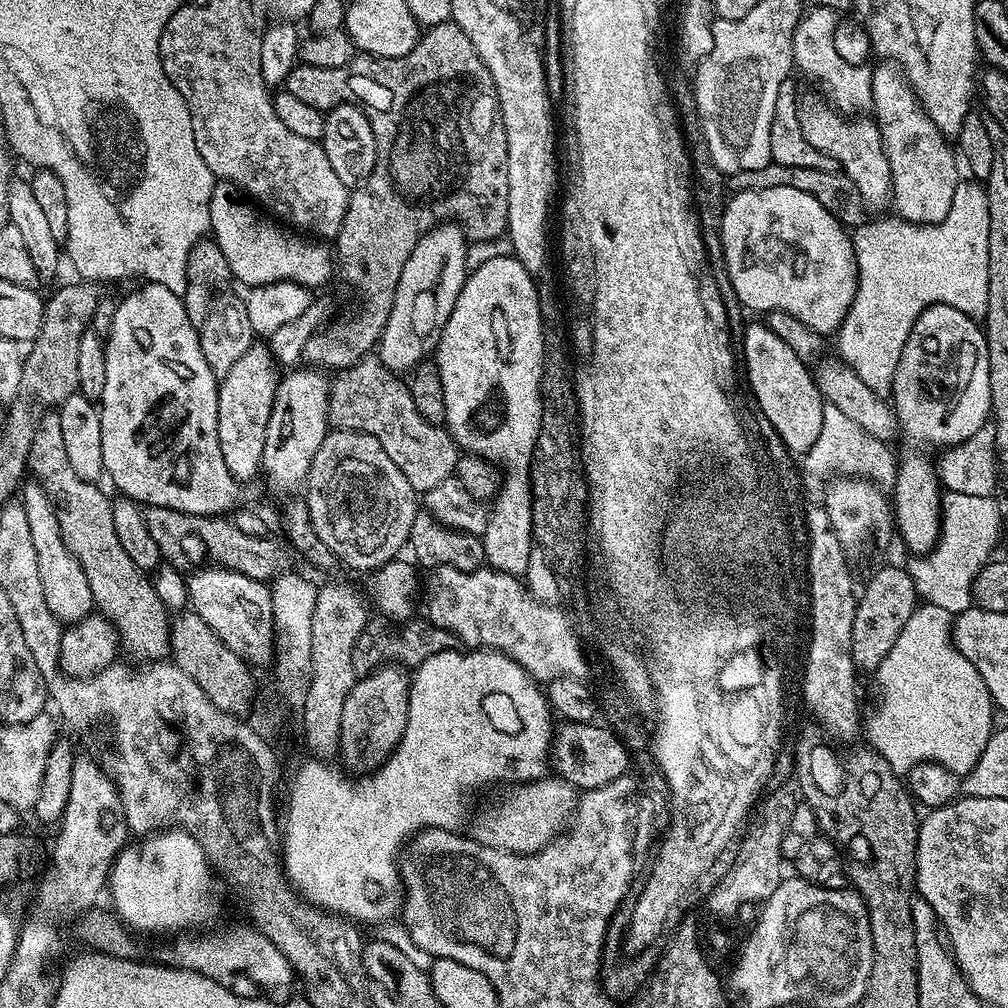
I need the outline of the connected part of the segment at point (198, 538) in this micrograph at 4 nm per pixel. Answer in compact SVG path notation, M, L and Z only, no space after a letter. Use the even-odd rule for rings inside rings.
M170 507L144 508L146 526L158 545L161 559L176 571L186 574L202 568L206 563L236 570L252 579L270 582L291 569L289 547L273 536L248 535L224 516L190 515Z

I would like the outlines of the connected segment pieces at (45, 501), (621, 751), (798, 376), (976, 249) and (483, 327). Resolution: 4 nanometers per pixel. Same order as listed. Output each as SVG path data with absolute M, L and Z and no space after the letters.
M28 482L22 488L22 503L26 510L26 522L30 525L30 538L38 554L38 578L42 578L42 595L46 597L46 606L50 606L50 614L54 614L64 626L76 624L82 618L93 615L94 605L90 582L86 582L86 570L78 566L78 558L70 554L62 538L52 500L40 484Z
M564 722L555 729L552 738L551 771L578 790L601 788L629 771L630 751L624 740L611 727L599 728L598 725L596 722L586 724Z
M764 322L745 323L742 339L742 376L745 381L748 379L747 391L762 413L766 414L788 452L807 454L810 446L818 442L818 434L822 434L822 414L825 405L825 400L820 396L819 388L815 384L813 369L804 363L802 358L798 358L794 350L790 350Z
M961 182L954 190L950 214L946 214L942 222L911 224L909 220L891 218L876 220L873 224L865 222L851 233L852 252L856 255L856 293L846 318L840 323L838 356L876 393L891 393L906 338L910 338L910 330L922 310L931 304L945 304L973 318L983 317L988 310L988 193L979 183L971 183Z
M513 255L490 258L482 266L471 269L434 353L438 374L442 378L442 394L446 398L444 424L453 442L465 453L497 465L502 473L500 490L491 501L488 525L482 537L484 559L487 567L517 578L525 575L533 548L532 457L536 455L540 429L540 379L544 369L537 285L533 273L528 272Z

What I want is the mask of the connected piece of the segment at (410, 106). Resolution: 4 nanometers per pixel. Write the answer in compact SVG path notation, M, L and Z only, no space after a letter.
M454 23L433 24L421 35L420 40L410 50L410 54L398 58L382 58L381 56L357 55L351 62L341 68L323 68L322 66L310 66L309 64L297 63L296 68L290 70L283 87L294 98L306 102L306 106L314 106L321 110L337 108L340 104L355 104L366 114L370 126L374 130L374 142L376 143L376 165L362 186L351 189L348 197L348 209L340 223L340 229L334 237L334 268L354 291L360 292L360 309L353 316L340 316L328 321L323 329L311 336L306 342L306 350L303 359L309 365L319 366L321 369L339 370L354 365L363 360L379 345L380 335L384 332L386 322L390 318L390 310L394 302L394 294L398 286L398 278L402 274L402 266L406 266L406 258L418 246L420 239L431 230L445 222L455 222L469 241L499 240L505 235L508 228L508 147L506 146L506 130L500 117L500 103L496 97L494 78L490 78L490 70L478 58L478 50L470 43L470 38L462 34L462 30Z

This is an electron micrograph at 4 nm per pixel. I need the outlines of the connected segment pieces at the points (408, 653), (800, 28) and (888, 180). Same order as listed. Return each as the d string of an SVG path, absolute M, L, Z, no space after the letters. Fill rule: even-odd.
M387 618L369 619L368 625L358 634L358 642L352 647L352 668L357 677L368 676L375 668L386 664L394 664L405 670L415 670L426 658L434 658L434 654L455 652L461 642L450 630L442 630L442 626L434 626L426 618L413 618L403 622L393 622Z
M813 7L813 12L805 11L801 15L792 39L792 63L800 68L812 80L824 80L824 92L837 109L860 108L872 102L872 68L863 68L860 64L851 64L840 57L840 48L836 45L836 16L830 8Z
M808 100L805 104L803 101L799 105L800 125L806 142L810 142L810 146L814 146L820 152L825 152L827 156L836 160L839 171L850 178L850 182L858 190L858 194L869 209L887 209L892 194L892 175L890 162L882 146L879 124L875 122L847 124L840 117L843 115L835 107L824 104L819 104L816 100Z

